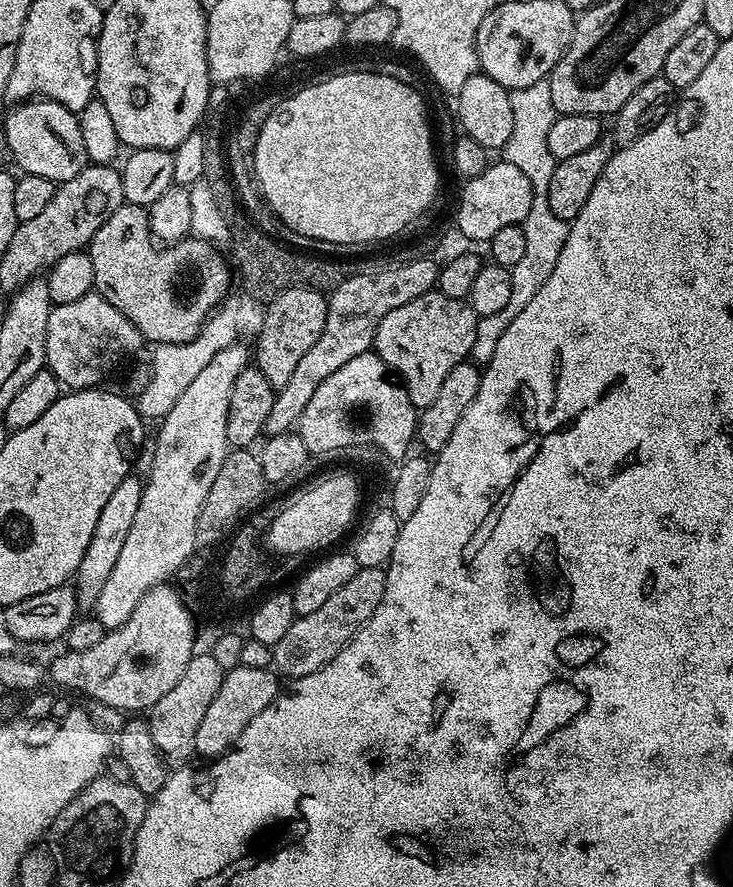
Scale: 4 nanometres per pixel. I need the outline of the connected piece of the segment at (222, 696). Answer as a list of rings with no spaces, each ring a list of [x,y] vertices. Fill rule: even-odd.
[[[239,664],[237,668],[225,672],[222,687],[219,688],[214,702],[210,702],[206,709],[202,723],[194,733],[191,747],[196,748],[198,755],[208,756],[204,758],[223,756],[235,745],[242,730],[246,730],[246,726],[250,726],[250,722],[254,722],[254,718],[258,718],[258,714],[262,714],[262,710],[266,710],[266,706],[270,706],[270,702],[274,702],[281,695],[282,687],[280,688],[279,682],[281,683],[272,668],[254,670],[250,666]]]

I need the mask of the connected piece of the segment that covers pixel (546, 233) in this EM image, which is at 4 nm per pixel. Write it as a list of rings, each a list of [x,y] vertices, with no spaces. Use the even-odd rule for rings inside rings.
[[[547,80],[534,82],[534,86],[518,88],[512,92],[512,109],[514,110],[514,134],[510,142],[502,149],[503,163],[510,166],[518,166],[526,178],[532,183],[532,209],[526,214],[523,222],[523,230],[526,234],[526,250],[518,261],[518,266],[512,270],[512,285],[510,286],[510,298],[503,310],[498,314],[481,316],[476,322],[476,333],[474,334],[474,346],[472,347],[471,359],[477,365],[483,366],[494,354],[494,346],[506,334],[510,322],[526,310],[526,305],[546,286],[546,278],[550,278],[554,266],[558,263],[558,254],[562,254],[562,246],[566,246],[568,237],[569,221],[558,218],[554,210],[548,205],[548,187],[550,178],[554,178],[554,170],[558,161],[554,154],[546,146],[546,134],[550,134],[550,126],[554,126],[558,113],[554,110],[554,102],[550,102],[550,86]]]

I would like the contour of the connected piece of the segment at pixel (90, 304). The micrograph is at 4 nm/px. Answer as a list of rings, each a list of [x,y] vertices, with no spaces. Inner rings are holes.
[[[93,290],[74,302],[55,305],[50,314],[50,322],[46,322],[46,368],[57,378],[60,385],[68,390],[79,390],[81,388],[94,388],[105,383],[104,379],[119,366],[123,360],[128,360],[140,347],[145,347],[144,336],[106,298],[99,292]]]

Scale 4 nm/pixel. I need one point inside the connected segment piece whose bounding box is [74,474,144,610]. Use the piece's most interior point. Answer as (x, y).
(102, 552)

